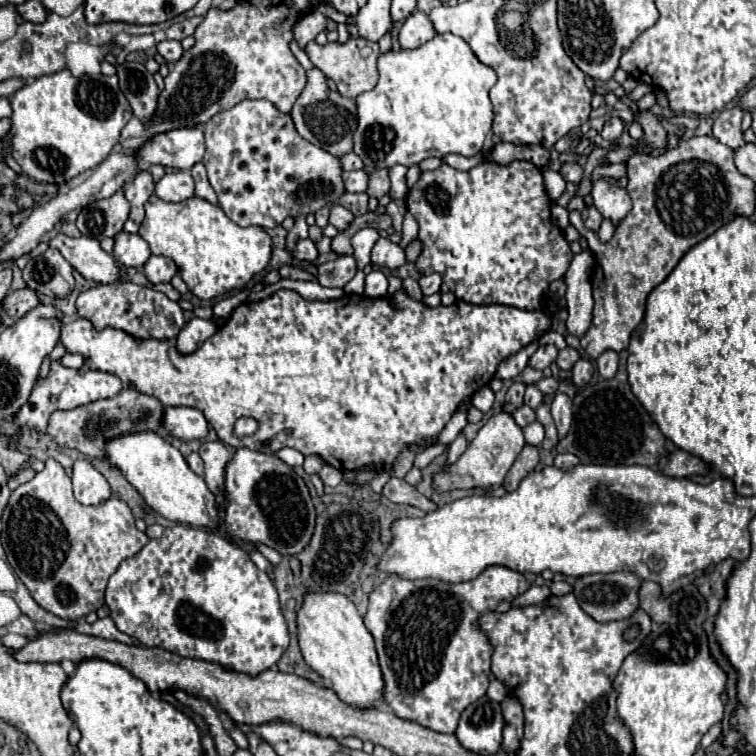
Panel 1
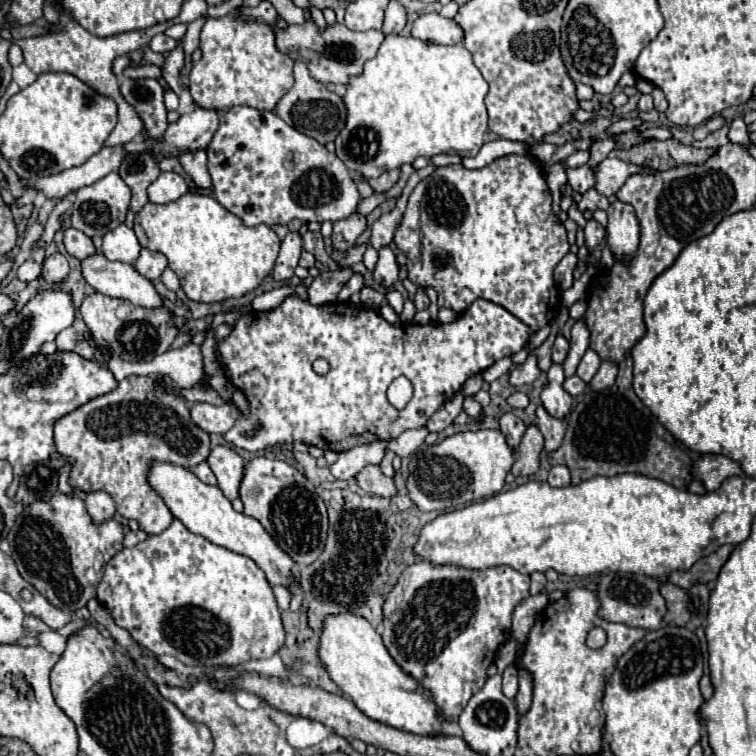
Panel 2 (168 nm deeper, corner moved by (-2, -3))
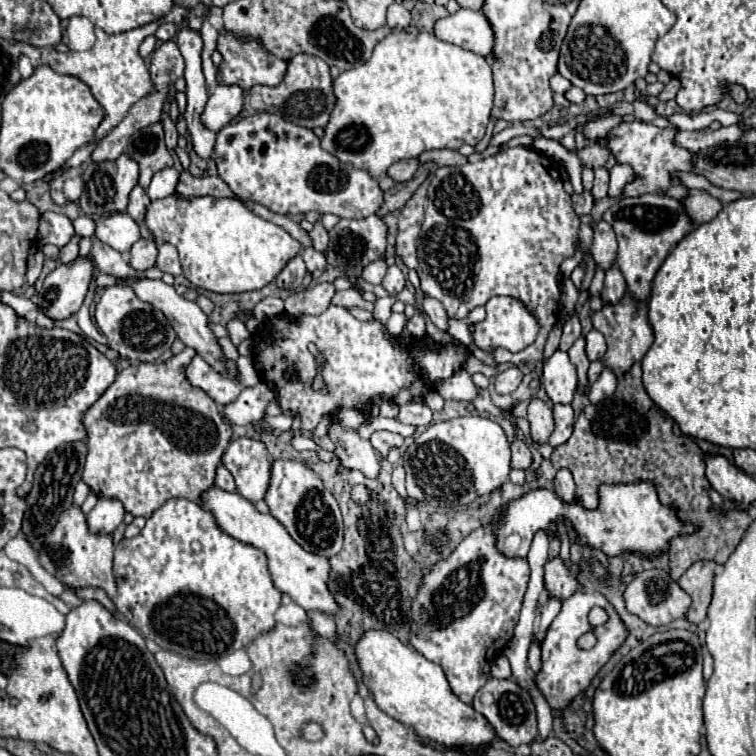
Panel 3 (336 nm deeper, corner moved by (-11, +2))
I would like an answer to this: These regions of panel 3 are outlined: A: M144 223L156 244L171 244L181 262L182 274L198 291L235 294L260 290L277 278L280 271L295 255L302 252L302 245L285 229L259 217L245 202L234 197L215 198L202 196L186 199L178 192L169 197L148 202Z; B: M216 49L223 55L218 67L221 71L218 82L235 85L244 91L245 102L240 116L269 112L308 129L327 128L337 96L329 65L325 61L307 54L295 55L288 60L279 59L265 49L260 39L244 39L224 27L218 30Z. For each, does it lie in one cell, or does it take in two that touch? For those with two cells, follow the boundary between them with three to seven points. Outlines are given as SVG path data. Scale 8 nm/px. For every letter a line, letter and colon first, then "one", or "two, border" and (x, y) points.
A: one
B: two, border (288, 60), (285, 75), (276, 85), (256, 84), (245, 94)

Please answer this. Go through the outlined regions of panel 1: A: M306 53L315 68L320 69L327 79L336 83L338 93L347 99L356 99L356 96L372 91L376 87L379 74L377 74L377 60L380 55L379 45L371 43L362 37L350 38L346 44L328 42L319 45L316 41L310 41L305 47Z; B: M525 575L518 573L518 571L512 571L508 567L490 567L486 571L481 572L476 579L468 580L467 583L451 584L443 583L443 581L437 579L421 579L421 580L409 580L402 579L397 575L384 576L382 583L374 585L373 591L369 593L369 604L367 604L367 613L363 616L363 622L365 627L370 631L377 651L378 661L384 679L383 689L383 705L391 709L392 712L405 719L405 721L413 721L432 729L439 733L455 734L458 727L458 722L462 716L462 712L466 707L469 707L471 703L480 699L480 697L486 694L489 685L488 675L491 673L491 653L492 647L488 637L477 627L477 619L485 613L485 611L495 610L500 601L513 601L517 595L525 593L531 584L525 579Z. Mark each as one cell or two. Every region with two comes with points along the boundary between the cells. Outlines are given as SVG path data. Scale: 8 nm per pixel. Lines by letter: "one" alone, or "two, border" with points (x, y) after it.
A: one
B: one

